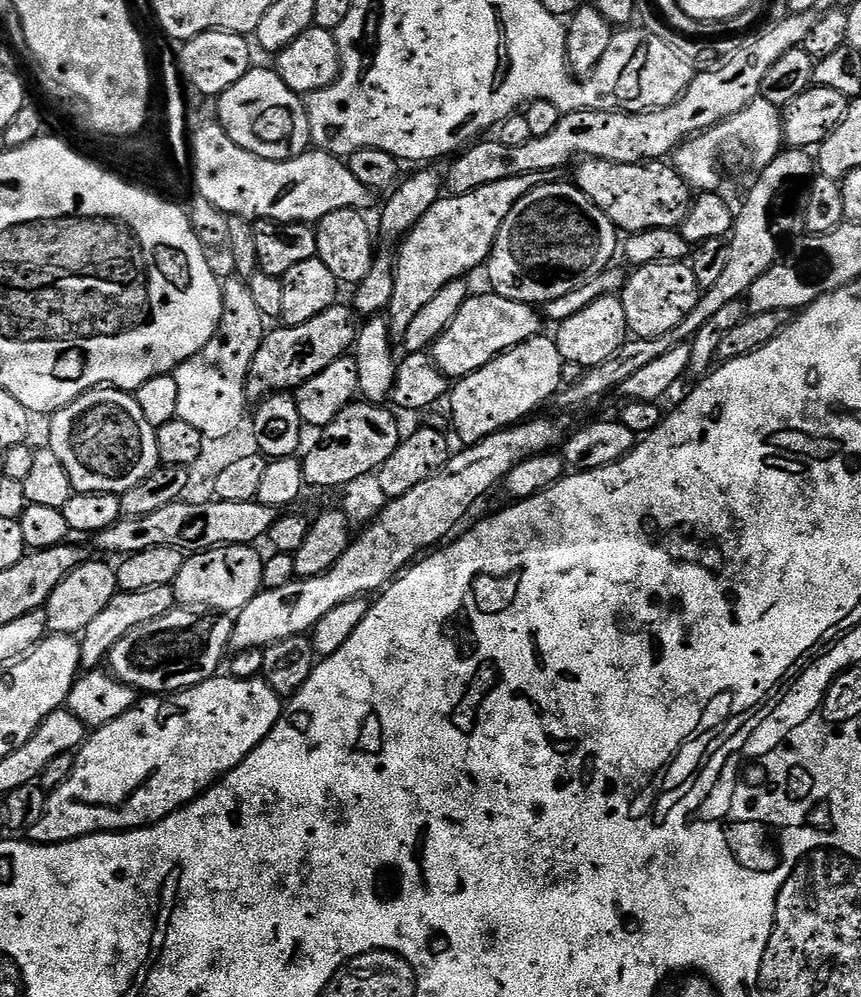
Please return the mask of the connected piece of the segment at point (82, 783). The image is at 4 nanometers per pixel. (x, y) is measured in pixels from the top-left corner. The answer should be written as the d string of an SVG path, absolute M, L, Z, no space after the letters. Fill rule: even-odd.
M217 674L211 680L202 682L198 686L185 688L183 692L145 695L135 708L122 714L122 718L95 729L85 739L83 746L75 753L74 774L70 774L70 778L66 778L66 782L62 782L62 786L58 790L47 793L48 801L44 807L44 813L32 827L31 839L38 844L65 844L83 836L92 836L95 832L130 832L134 828L146 828L149 824L157 824L159 820L166 819L170 813L183 808L185 804L192 803L197 796L207 792L213 784L227 776L232 769L237 768L271 734L272 727L280 721L281 715L282 697L262 678L239 680L238 677L231 674Z

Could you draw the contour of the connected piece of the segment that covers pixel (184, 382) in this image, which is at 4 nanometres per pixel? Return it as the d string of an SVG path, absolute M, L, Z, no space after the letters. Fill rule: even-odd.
M237 278L225 279L222 287L224 289L224 313L220 319L218 330L198 354L194 354L186 362L179 364L174 370L176 381L178 382L178 410L176 419L182 422L190 422L203 434L205 441L224 440L227 436L232 436L240 428L240 423L245 423L246 413L250 408L248 399L248 375L250 366L254 362L254 354L262 346L266 335L266 318L262 310L258 310L254 298L250 295L247 283Z

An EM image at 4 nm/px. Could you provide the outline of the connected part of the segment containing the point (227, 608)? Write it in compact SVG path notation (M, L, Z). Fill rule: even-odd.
M228 544L225 548L208 548L204 552L191 553L185 559L182 570L178 570L178 578L174 585L177 601L192 610L211 610L216 614L238 614L262 590L265 557L259 556L256 550L255 547L246 544Z

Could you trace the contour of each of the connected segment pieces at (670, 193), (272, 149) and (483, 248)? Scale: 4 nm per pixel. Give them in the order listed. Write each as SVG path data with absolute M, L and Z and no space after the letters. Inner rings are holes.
M584 158L575 168L576 187L624 234L663 228L679 229L694 199L693 189L668 162L649 160L643 164L619 164Z
M253 67L241 80L234 82L234 86L220 93L218 103L218 122L238 146L267 160L289 160L309 151L312 135L305 101L289 90L271 67Z
M531 172L518 178L502 178L502 182L490 182L490 186L478 186L473 192L467 192L461 196L445 195L430 210L426 210L424 217L408 231L399 245L400 253L395 253L396 281L394 282L394 294L390 298L386 309L386 319L393 337L402 338L410 326L410 321L450 282L467 277L467 272L472 272L476 267L483 265L492 253L494 242L498 238L498 230L502 222L506 222L506 214L514 210L514 206L527 194L531 188L539 184L549 183L550 176L547 172Z

